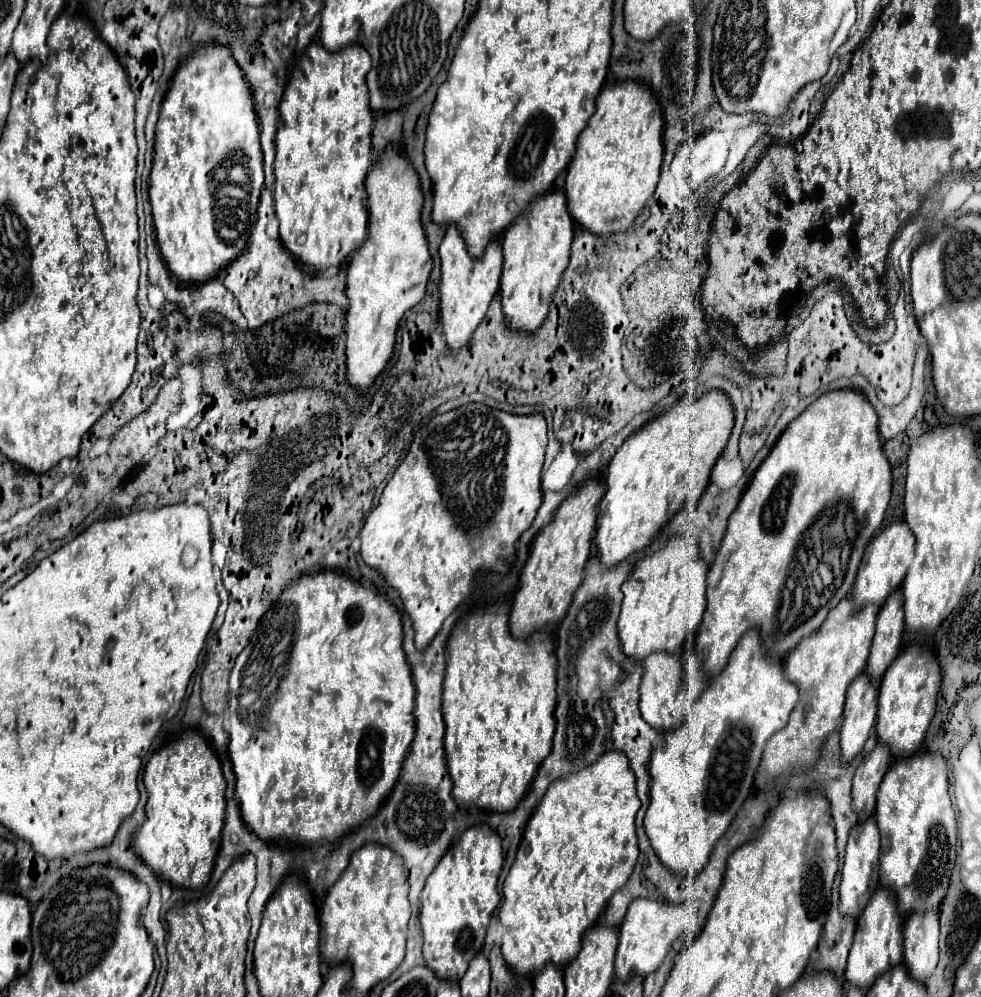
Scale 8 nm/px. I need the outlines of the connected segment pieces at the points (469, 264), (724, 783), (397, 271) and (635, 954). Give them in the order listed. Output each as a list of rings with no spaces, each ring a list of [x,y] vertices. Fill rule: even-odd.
[[[452,225],[446,229],[446,235],[440,243],[440,259],[442,259],[442,277],[440,277],[440,325],[442,335],[450,351],[468,345],[474,329],[482,323],[490,301],[498,293],[500,275],[502,275],[502,249],[496,241],[486,247],[484,257],[472,259],[468,255],[466,243],[462,235]]]
[[[750,629],[742,641],[738,641],[726,669],[714,677],[700,699],[694,703],[690,715],[680,729],[668,731],[664,743],[654,749],[650,761],[650,807],[644,817],[646,833],[652,841],[662,865],[674,873],[694,879],[708,863],[710,851],[732,823],[736,811],[748,797],[758,761],[762,759],[764,745],[782,725],[786,725],[794,705],[798,701],[798,687],[784,677],[780,661],[770,661],[758,645],[758,633]]]
[[[390,153],[390,157],[382,157],[382,161],[378,161],[378,165],[374,165],[374,169],[368,173],[366,191],[370,235],[350,259],[346,285],[346,297],[350,301],[346,311],[346,379],[354,389],[360,391],[368,391],[390,361],[396,347],[398,323],[404,313],[424,297],[426,283],[430,277],[428,267],[432,265],[426,235],[420,223],[420,211],[424,201],[420,191],[420,179],[412,169],[410,161],[402,153]]]
[[[650,899],[632,901],[620,927],[620,945],[616,951],[616,977],[620,981],[630,981],[634,975],[646,977],[654,973],[666,959],[672,943],[682,933],[694,929],[696,929],[696,909],[692,909],[690,905],[668,905]]]

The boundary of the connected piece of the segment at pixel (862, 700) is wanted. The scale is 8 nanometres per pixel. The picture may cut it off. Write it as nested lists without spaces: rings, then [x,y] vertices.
[[[858,675],[846,693],[844,723],[840,729],[842,765],[846,767],[864,747],[876,721],[878,685],[868,675]]]

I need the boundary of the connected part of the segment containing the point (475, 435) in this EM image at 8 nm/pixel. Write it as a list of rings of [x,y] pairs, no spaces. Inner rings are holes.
[[[470,403],[458,409],[452,409],[448,413],[436,415],[430,419],[428,425],[424,425],[416,435],[414,441],[410,445],[408,455],[404,457],[404,461],[398,465],[398,469],[394,471],[392,479],[388,481],[388,485],[382,491],[382,497],[378,501],[378,505],[368,513],[362,529],[360,529],[360,555],[362,559],[374,567],[402,597],[404,607],[408,611],[408,615],[412,617],[412,625],[416,631],[416,649],[426,649],[426,645],[434,639],[434,635],[442,629],[444,619],[472,593],[472,581],[474,575],[480,569],[486,569],[490,573],[508,573],[516,561],[516,541],[520,539],[520,535],[532,525],[536,511],[542,503],[542,487],[540,487],[540,471],[544,465],[544,451],[548,445],[548,437],[546,437],[546,419],[544,415],[536,413],[536,415],[512,415],[506,413],[502,409],[494,409],[488,407],[484,403]]]

